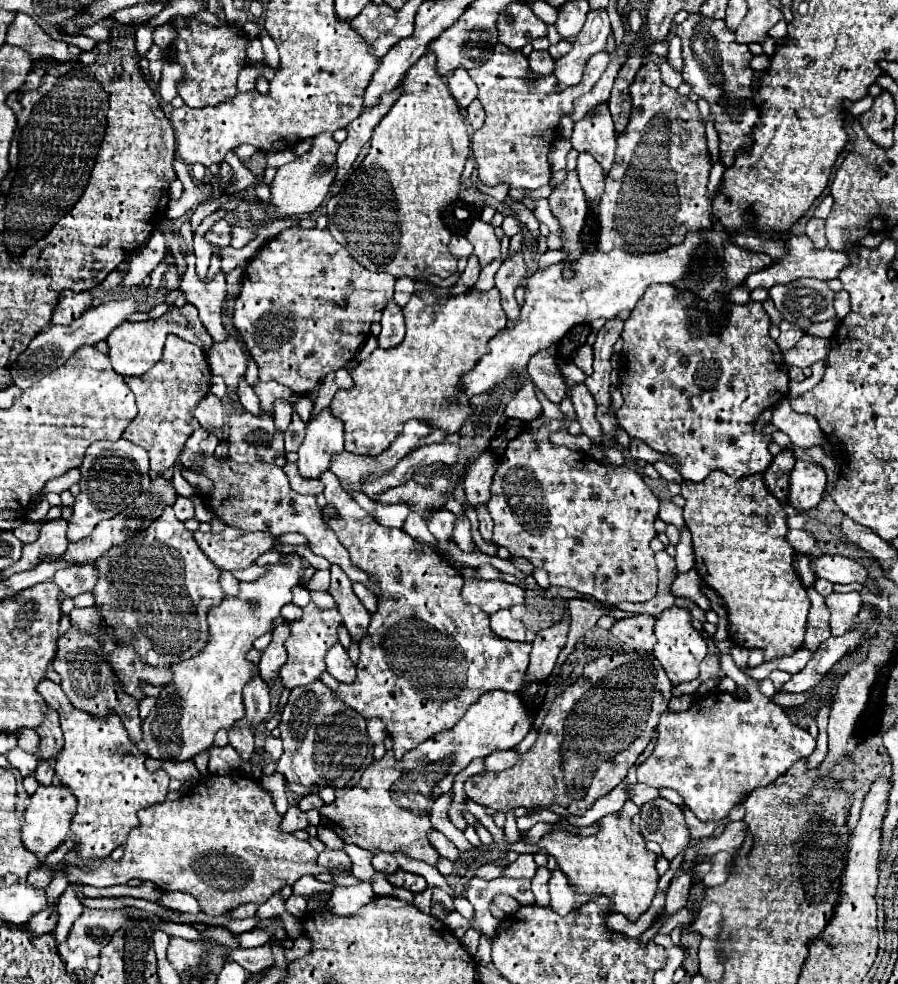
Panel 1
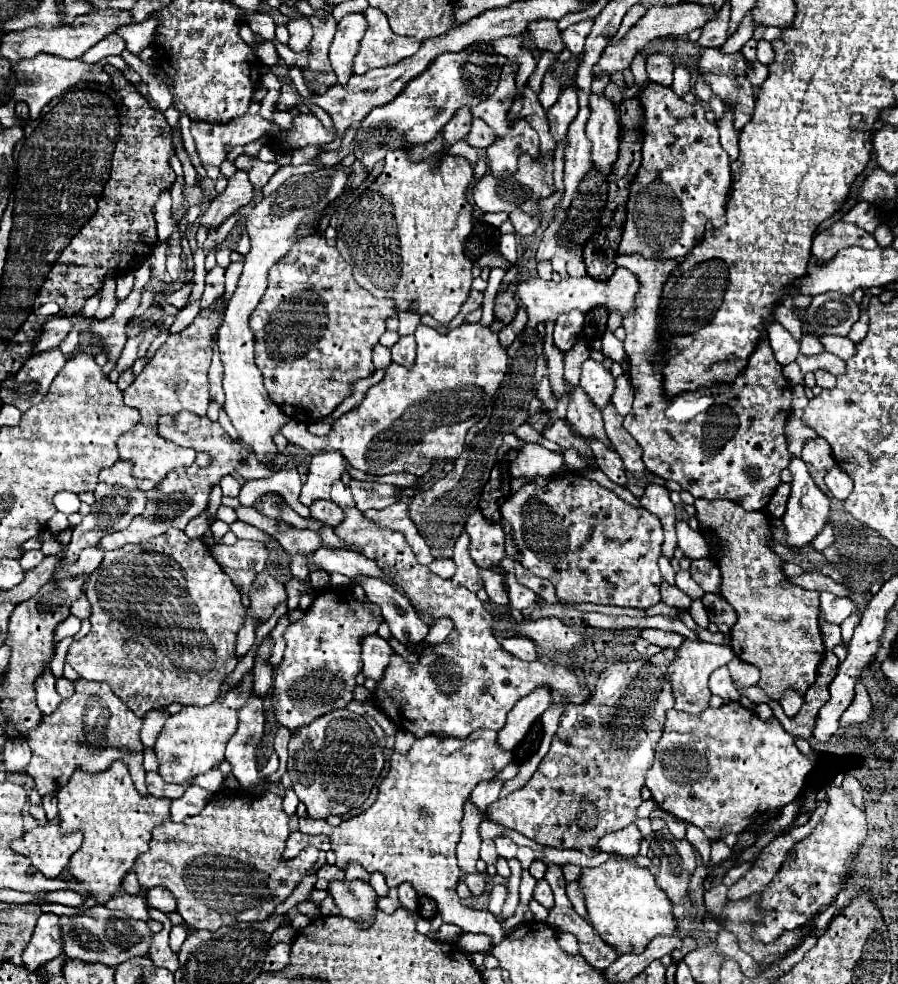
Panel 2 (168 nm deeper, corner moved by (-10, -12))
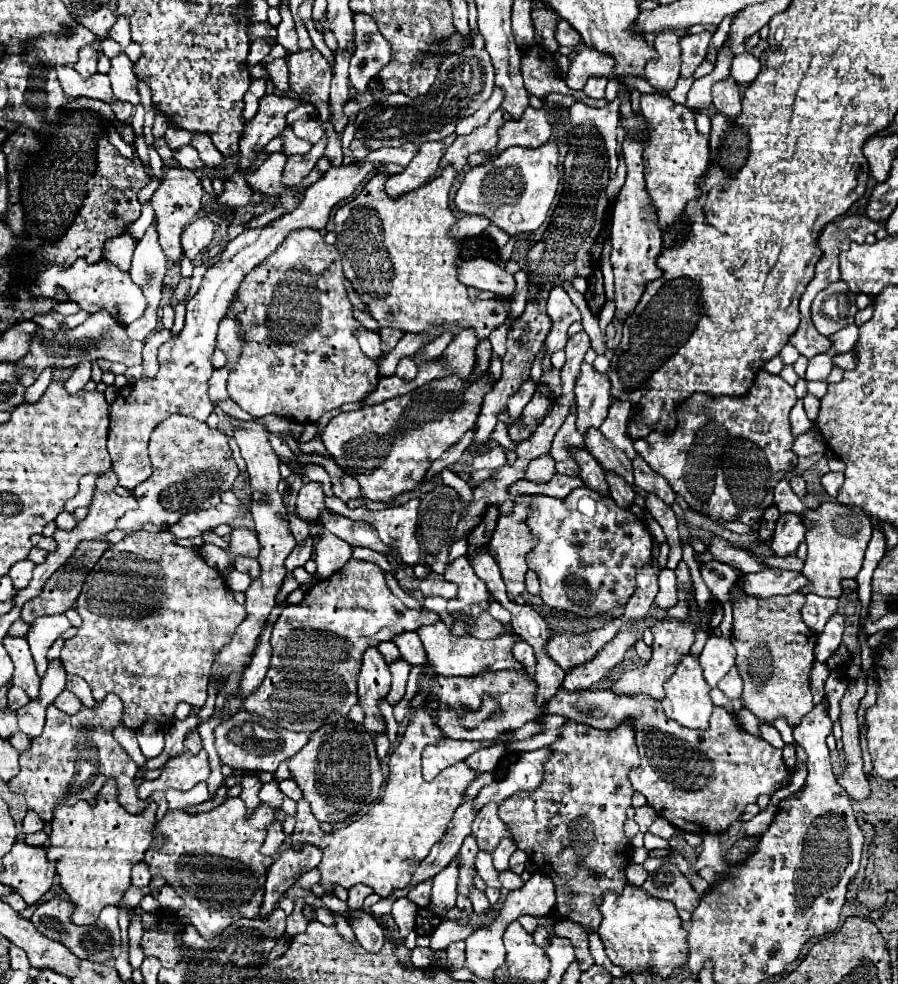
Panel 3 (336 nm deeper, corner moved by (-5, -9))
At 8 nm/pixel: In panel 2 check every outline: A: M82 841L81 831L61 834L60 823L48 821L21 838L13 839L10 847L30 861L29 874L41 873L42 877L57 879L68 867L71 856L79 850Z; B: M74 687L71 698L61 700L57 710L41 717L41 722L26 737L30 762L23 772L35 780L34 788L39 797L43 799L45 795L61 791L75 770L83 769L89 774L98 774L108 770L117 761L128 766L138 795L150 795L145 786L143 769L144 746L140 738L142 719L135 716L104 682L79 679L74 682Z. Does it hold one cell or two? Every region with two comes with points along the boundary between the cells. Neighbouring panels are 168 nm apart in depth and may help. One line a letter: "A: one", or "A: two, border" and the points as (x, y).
A: one
B: one

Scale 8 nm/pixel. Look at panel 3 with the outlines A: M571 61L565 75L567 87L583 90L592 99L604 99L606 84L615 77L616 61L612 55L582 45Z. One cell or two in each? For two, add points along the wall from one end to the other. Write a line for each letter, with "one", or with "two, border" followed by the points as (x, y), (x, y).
A: two, border (609, 79), (606, 76), (592, 76), (583, 85), (583, 89)

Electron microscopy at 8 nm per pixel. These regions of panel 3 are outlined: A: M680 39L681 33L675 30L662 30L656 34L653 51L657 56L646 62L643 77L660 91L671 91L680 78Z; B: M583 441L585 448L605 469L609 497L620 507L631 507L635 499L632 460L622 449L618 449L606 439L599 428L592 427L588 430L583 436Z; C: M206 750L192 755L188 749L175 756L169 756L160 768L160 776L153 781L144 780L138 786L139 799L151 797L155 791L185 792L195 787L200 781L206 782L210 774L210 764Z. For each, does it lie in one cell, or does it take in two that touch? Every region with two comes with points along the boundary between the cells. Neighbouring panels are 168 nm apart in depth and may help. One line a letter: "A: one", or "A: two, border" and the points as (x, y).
A: one
B: two, border (605, 470), (616, 472), (632, 486)
C: one

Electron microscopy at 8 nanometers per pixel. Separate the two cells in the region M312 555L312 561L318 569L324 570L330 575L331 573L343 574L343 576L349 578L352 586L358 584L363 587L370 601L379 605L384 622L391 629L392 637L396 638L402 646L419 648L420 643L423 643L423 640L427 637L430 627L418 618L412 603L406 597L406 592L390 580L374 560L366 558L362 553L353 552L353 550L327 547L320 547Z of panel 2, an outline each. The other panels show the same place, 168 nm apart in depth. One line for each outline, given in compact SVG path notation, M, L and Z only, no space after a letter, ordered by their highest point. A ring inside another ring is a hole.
M320 547L312 554L312 561L318 569L324 572L343 574L349 578L352 586L361 578L379 578L393 586L399 594L406 596L399 585L388 578L382 568L379 568L374 560L366 558L362 553L353 552L349 549L333 549Z
M361 578L357 584L363 587L371 602L379 605L392 637L402 646L419 648L430 627L418 618L408 597L402 596L393 586L379 578Z

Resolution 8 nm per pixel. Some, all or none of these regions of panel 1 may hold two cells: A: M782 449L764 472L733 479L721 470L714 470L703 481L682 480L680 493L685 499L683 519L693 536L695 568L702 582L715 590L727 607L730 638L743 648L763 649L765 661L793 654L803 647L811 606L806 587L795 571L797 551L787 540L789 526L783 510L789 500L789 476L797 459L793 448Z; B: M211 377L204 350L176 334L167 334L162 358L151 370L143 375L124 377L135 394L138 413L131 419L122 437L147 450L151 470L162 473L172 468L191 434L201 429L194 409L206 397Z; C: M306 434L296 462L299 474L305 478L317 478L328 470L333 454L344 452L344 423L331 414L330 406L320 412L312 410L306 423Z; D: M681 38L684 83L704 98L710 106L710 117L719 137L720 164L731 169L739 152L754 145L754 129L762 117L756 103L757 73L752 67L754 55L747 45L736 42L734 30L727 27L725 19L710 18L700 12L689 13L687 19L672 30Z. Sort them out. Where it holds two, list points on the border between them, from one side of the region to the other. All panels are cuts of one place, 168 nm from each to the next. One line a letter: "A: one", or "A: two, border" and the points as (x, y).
A: two, border (763, 472), (766, 487), (783, 504)
B: one
C: one
D: one

